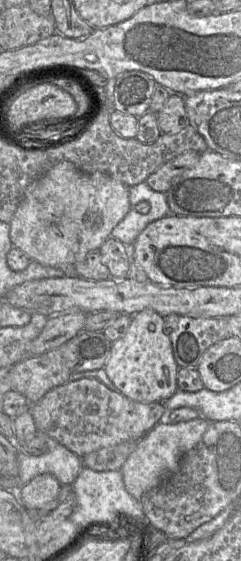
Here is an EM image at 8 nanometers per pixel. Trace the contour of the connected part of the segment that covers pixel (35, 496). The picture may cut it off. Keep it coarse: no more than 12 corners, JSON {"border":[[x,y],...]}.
{"border":[[51,474],[20,487],[27,510],[51,503],[61,489]]}

